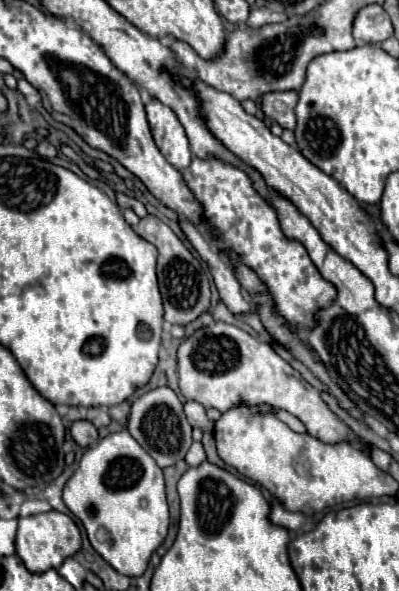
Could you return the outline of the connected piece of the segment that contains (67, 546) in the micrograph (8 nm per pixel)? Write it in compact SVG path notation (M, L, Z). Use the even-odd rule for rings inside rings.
M48 511L30 517L18 519L18 533L16 533L16 553L24 561L26 569L32 573L44 573L48 569L58 569L66 557L72 557L82 547L82 535L78 525L64 513Z

